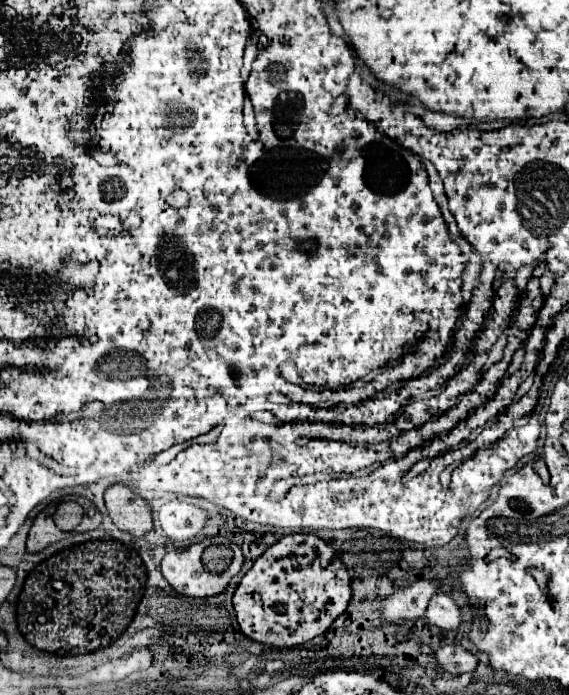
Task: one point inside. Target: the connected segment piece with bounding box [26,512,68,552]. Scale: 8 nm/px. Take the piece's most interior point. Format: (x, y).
(43, 532)

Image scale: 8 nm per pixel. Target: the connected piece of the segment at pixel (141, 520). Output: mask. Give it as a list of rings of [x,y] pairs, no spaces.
[[[112,484],[104,492],[106,508],[114,524],[134,536],[144,536],[152,530],[152,510],[150,504],[134,494],[124,484]]]

